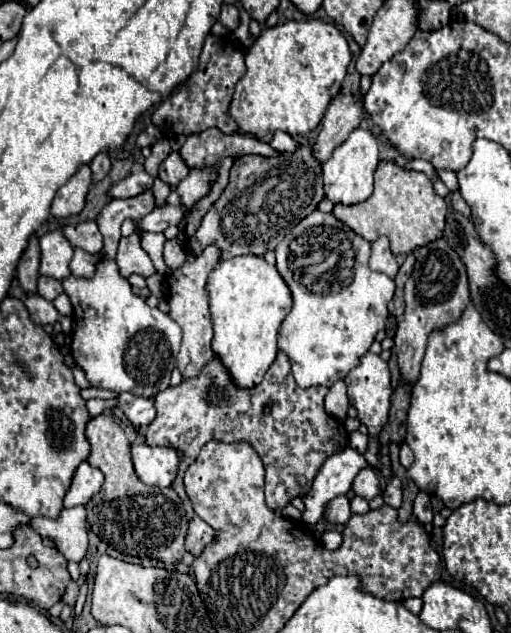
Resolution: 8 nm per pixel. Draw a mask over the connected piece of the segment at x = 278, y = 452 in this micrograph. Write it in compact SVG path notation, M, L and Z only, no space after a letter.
M279 351L275 365L267 371L263 383L257 387L237 387L221 359L213 357L201 369L199 377L183 379L177 387L167 387L155 395L157 417L147 427L145 439L149 446L171 445L179 453L179 473L171 487L177 491L189 519L189 531L185 537L185 549L189 553L197 557L205 545L213 541L213 529L195 515L183 487L185 469L197 459L201 447L213 439L227 443L251 443L265 465L265 501L271 509L283 509L291 497L303 497L309 493L311 481L327 457L349 445L349 433L345 425L327 415L323 409L325 393L327 387L321 385L309 389L297 387L291 375L289 357Z

